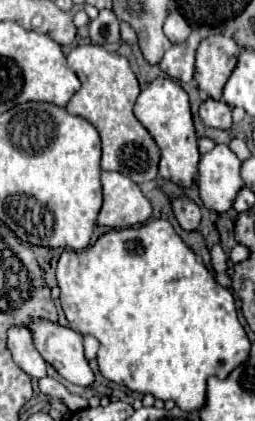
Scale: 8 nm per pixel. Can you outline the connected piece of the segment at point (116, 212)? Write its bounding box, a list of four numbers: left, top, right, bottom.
[98,172,152,228]

